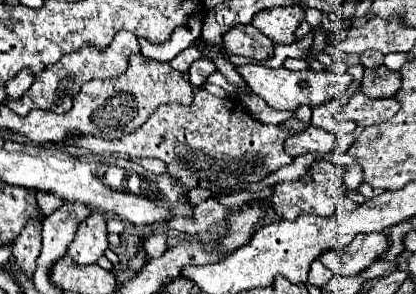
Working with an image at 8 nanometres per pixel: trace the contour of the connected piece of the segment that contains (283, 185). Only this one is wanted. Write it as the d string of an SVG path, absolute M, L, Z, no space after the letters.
M317 160L309 168L311 180L291 180L291 182L279 182L273 186L271 196L271 208L275 210L279 220L295 220L301 214L319 214L319 216L331 216L337 208L339 198L345 198L349 188L343 182L343 170L333 160Z

